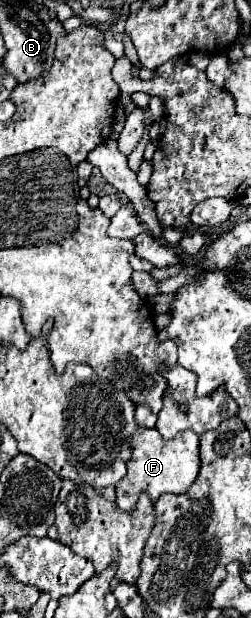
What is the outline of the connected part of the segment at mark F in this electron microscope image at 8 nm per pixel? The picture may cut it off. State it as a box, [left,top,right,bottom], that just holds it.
[117,428,199,512]

